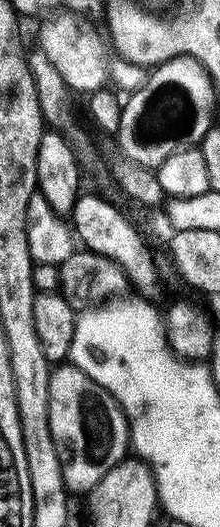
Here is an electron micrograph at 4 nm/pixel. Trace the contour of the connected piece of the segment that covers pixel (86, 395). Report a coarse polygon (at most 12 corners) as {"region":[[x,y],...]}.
{"region":[[72,364],[50,369],[66,491],[85,496],[131,446],[119,403]]}

